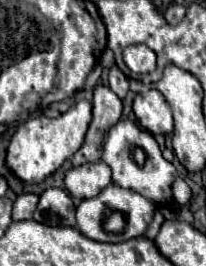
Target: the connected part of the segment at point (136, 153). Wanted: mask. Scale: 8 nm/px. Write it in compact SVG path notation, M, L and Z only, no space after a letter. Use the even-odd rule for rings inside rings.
M121 119L117 125L111 127L111 131L105 139L103 161L111 167L115 185L135 191L135 193L143 195L145 199L151 199L151 203L157 205L157 209L161 211L161 215L165 219L177 217L179 207L175 207L175 203L171 203L171 183L179 177L179 173L173 167L173 163L163 159L161 149L149 131L143 131L131 119Z

